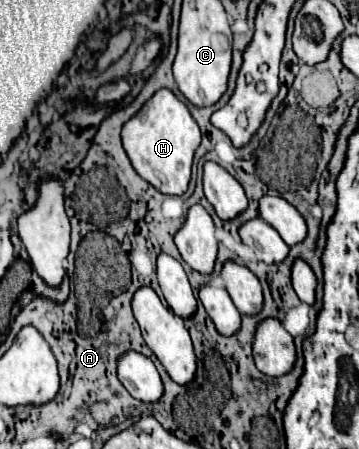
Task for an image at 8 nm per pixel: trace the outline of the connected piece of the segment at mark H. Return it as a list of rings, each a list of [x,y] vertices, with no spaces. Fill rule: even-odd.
[[[160,88],[134,118],[122,126],[124,150],[136,172],[162,194],[182,194],[190,180],[194,150],[200,144],[200,128],[188,106],[172,90]]]

